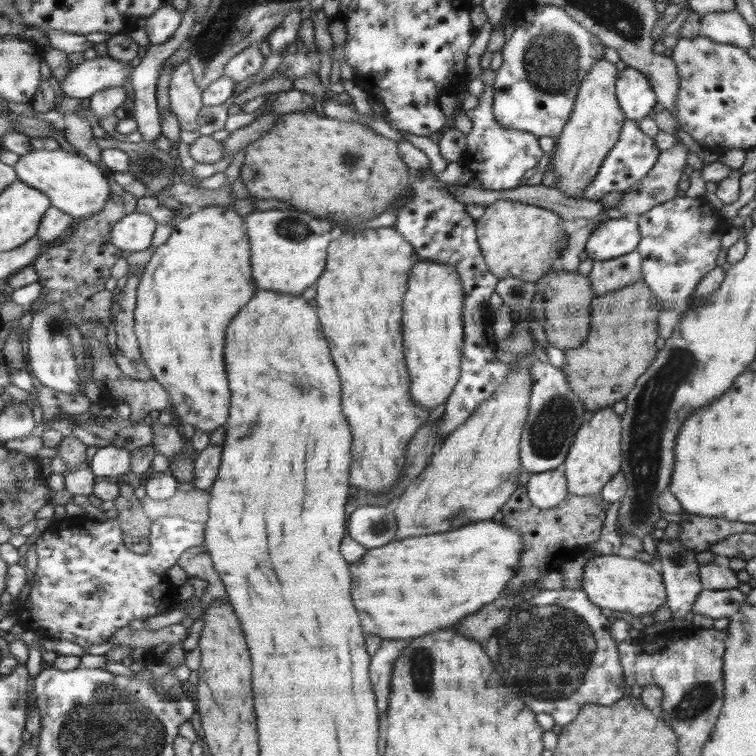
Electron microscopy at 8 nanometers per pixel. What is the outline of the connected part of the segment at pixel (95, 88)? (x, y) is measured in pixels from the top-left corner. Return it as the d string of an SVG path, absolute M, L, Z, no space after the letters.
M109 55L97 56L72 66L59 85L66 97L90 99L108 88L123 89L124 82L131 78L133 70L130 61L114 59Z

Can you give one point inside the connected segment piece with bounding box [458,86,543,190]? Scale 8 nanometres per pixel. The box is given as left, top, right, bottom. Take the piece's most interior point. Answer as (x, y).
(498, 157)

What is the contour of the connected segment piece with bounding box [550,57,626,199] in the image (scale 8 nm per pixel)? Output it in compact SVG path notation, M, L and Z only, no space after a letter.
M604 57L592 63L591 70L581 84L570 122L563 129L562 135L555 140L550 165L558 175L558 184L554 187L568 197L584 198L582 191L586 189L586 185L592 183L592 179L596 178L603 161L607 159L612 147L619 142L626 117L624 111L620 110L616 93L615 84L618 82L618 76L616 65Z

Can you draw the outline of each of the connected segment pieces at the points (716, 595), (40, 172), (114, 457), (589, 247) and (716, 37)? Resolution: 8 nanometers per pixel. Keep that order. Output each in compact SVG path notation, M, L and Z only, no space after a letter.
M703 589L698 594L692 612L708 618L732 617L744 605L746 596L738 589L712 591Z
M61 148L53 151L32 150L13 167L18 174L18 181L39 189L40 192L51 198L51 205L67 212L75 218L92 215L108 202L111 198L111 185L96 165L88 160L83 160L78 154L71 154Z
M114 445L98 448L89 469L97 478L116 479L129 471L130 451Z
M612 217L596 228L585 245L587 258L595 261L616 259L628 255L639 246L642 232L638 232L639 224L630 222L629 217Z
M734 9L706 13L700 19L701 36L718 43L753 49L753 30L744 16Z

